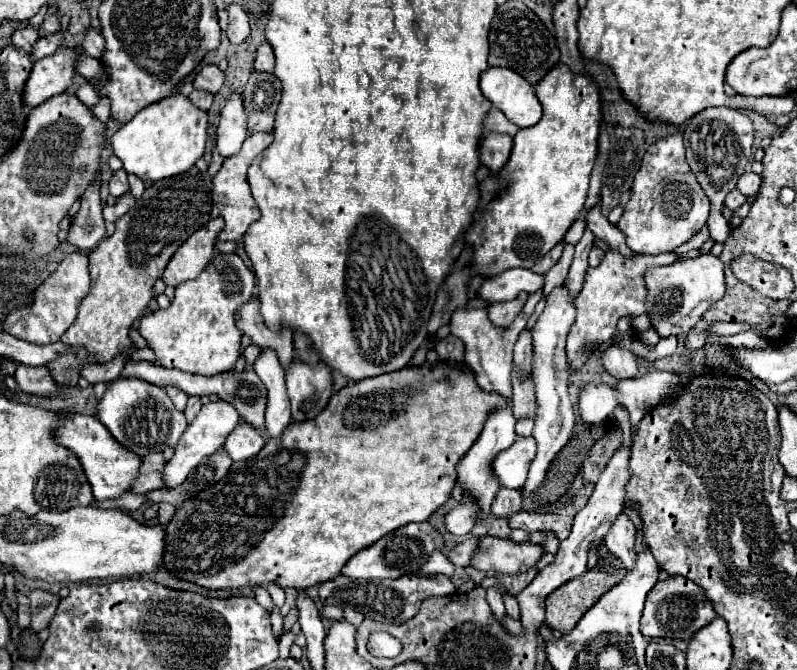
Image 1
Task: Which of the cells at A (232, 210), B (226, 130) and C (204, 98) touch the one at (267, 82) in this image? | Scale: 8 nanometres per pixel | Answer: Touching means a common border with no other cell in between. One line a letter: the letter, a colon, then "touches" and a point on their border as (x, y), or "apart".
A: touches (261, 131)
B: touches (245, 110)
C: apart

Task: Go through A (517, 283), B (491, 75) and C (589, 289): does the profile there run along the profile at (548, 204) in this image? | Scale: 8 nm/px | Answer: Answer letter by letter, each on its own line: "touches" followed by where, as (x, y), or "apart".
A: touches (510, 268)
B: touches (541, 109)
C: apart

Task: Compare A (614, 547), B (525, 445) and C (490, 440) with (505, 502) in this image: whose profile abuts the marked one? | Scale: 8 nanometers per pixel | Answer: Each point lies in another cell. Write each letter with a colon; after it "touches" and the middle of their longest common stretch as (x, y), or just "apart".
A: apart
B: touches (510, 488)
C: touches (493, 499)

